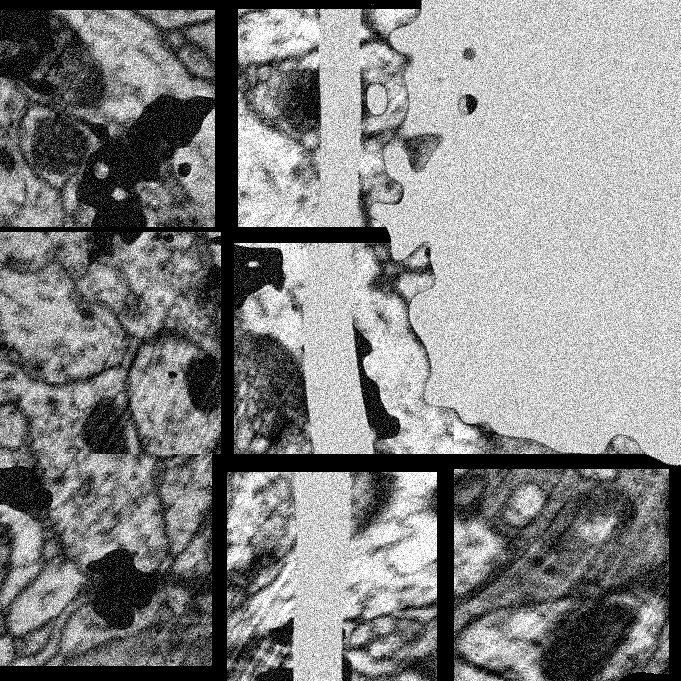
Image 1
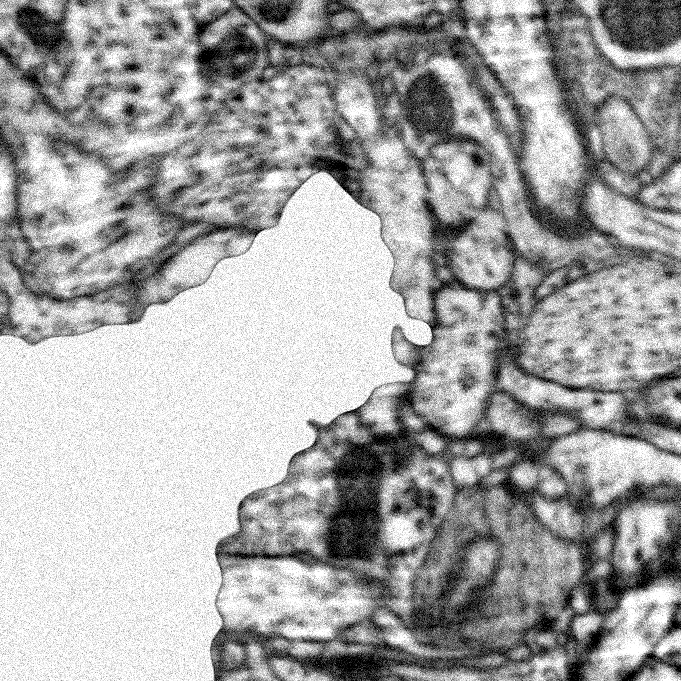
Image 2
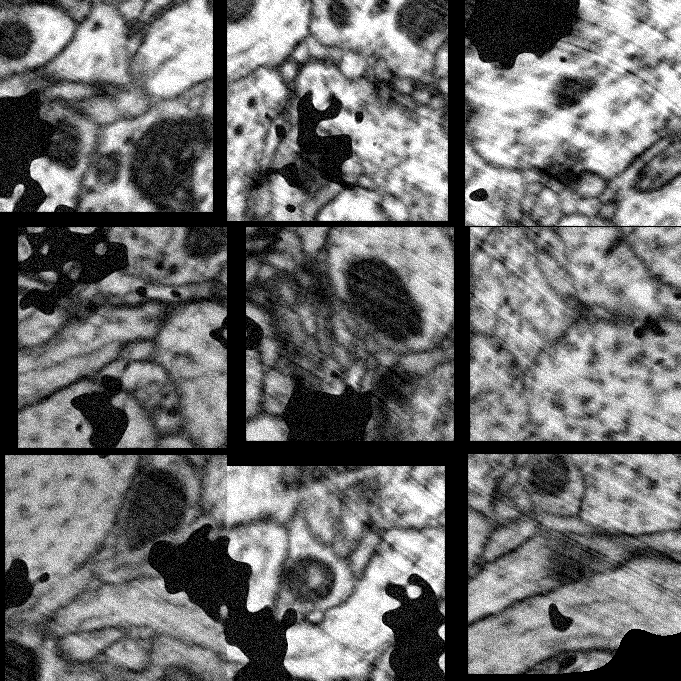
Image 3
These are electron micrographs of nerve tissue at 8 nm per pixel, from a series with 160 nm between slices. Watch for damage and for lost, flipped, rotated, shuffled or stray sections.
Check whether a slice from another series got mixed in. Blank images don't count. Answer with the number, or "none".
none

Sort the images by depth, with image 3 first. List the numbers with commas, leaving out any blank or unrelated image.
3, 2, 1

